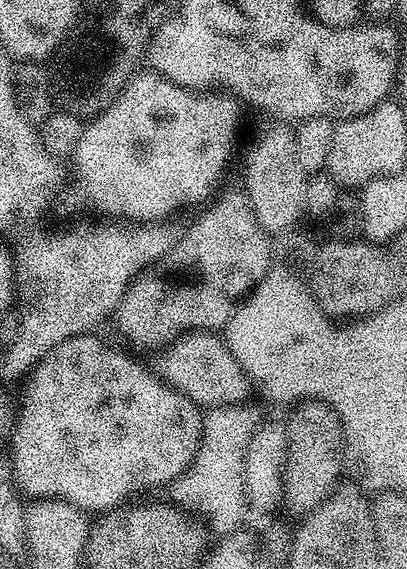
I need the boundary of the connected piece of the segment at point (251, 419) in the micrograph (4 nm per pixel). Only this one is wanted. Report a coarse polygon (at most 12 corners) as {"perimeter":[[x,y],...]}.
{"perimeter":[[250,402],[203,413],[202,440],[168,496],[241,527],[243,464],[262,422]]}

